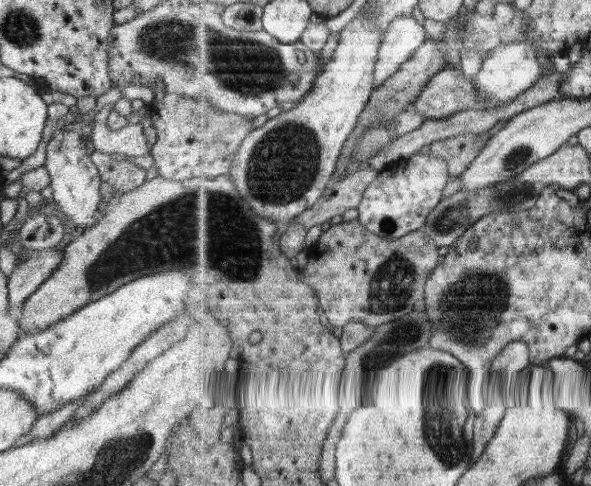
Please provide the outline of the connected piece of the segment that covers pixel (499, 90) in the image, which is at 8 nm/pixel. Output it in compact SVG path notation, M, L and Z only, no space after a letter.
M515 41L497 46L485 56L483 69L474 77L474 84L484 99L494 101L497 106L506 102L515 101L523 93L533 89L545 76L545 69L539 61L542 54L539 47L524 41Z

